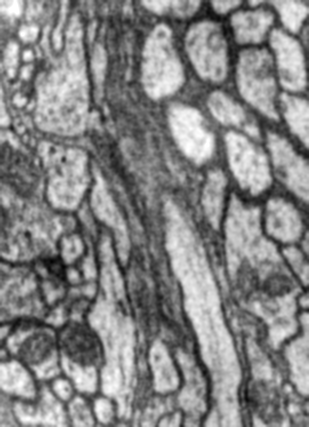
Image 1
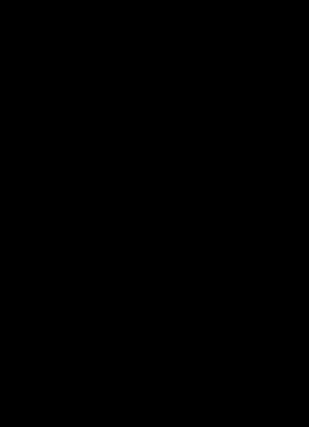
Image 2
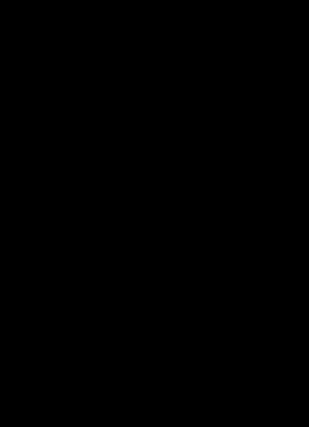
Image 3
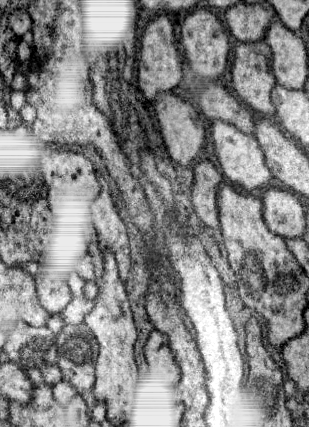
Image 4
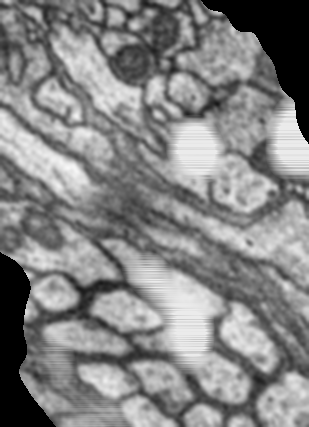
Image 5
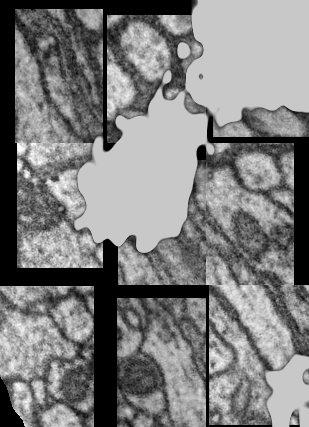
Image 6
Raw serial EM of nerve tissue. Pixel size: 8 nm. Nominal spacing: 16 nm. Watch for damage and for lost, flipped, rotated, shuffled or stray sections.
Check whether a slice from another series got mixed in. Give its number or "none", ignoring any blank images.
none

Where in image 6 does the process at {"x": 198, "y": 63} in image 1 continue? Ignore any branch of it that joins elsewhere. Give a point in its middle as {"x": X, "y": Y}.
{"x": 150, "y": 51}

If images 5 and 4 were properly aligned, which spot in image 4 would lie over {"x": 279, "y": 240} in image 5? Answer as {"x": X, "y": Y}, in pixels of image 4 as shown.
{"x": 73, "y": 115}

